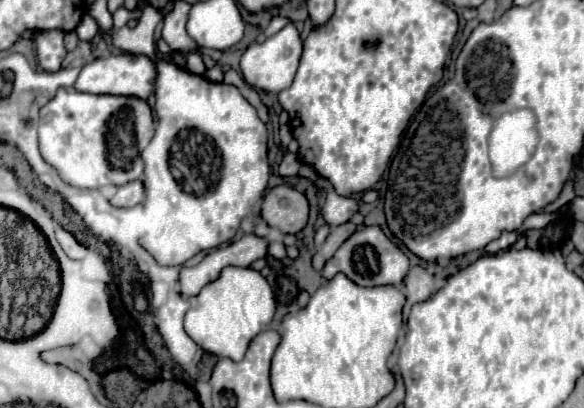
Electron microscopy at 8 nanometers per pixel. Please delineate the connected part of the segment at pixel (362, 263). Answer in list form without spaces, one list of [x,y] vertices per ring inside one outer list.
[[[371,225],[371,227],[359,227],[337,249],[333,259],[329,259],[329,263],[325,263],[321,275],[325,281],[329,281],[329,279],[333,279],[333,275],[345,273],[353,283],[357,283],[361,287],[381,287],[381,285],[399,287],[403,283],[407,271],[409,271],[407,255],[381,231],[379,225]]]

